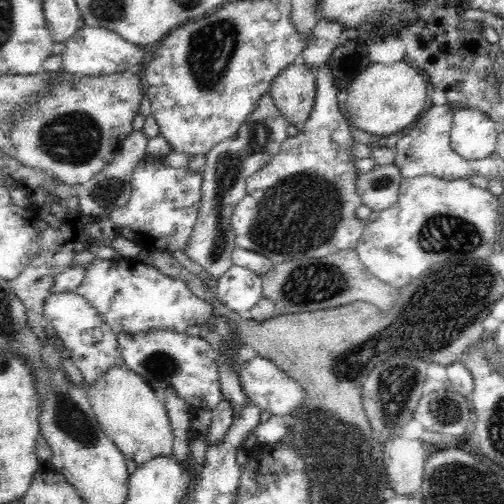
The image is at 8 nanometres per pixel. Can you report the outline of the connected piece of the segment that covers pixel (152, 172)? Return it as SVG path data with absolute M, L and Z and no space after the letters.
M145 153L131 176L129 201L108 213L118 236L132 240L145 251L187 251L191 232L199 219L203 195L202 169L168 168L158 155Z

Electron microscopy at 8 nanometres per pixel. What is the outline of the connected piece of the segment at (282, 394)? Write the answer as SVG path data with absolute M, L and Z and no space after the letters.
M254 354L243 364L239 380L244 394L255 401L265 414L280 416L298 414L301 402L305 400L305 390L300 387L300 384L297 384L292 377L285 375L271 360L258 354Z

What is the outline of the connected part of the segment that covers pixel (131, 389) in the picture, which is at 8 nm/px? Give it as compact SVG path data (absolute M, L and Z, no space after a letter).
M111 365L105 371L92 385L85 385L83 389L105 435L137 465L152 457L172 454L175 433L161 394L126 366Z

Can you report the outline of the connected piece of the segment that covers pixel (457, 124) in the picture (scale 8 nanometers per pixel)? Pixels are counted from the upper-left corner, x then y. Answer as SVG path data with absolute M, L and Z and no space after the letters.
M457 106L450 132L450 147L466 160L489 157L494 151L499 124L481 109Z

